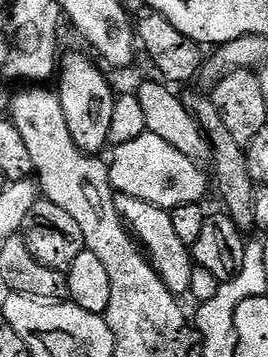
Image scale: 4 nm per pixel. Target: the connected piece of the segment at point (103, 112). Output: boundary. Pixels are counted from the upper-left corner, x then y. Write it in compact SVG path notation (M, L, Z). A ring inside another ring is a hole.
M70 52L61 57L56 91L60 106L64 106L64 118L68 118L68 131L72 133L72 142L76 142L82 152L102 154L110 144L109 130L116 99L116 92L110 89L105 74L84 53Z

